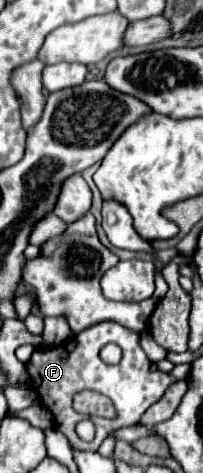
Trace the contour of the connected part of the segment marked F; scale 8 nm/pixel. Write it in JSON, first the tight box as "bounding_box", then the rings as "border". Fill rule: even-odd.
{"bounding_box":[26,321,178,451],"border":[[[104,321],[100,325],[94,325],[94,327],[86,329],[86,331],[80,331],[66,345],[36,349],[32,353],[32,357],[28,359],[26,371],[30,375],[30,387],[38,393],[42,405],[56,417],[56,429],[60,429],[70,439],[70,445],[74,449],[78,449],[78,451],[98,451],[100,443],[108,437],[110,431],[126,427],[126,425],[136,425],[140,421],[140,417],[144,415],[144,411],[150,405],[154,405],[172,383],[178,381],[176,377],[172,377],[168,373],[162,373],[158,369],[156,371],[150,369],[150,361],[148,361],[146,353],[142,351],[142,347],[138,343],[138,337],[140,337],[138,333],[132,333],[118,323]],[[106,343],[116,343],[124,349],[120,365],[106,365],[100,359],[98,351]],[[82,389],[96,389],[98,393],[102,393],[106,397],[112,397],[112,403],[118,411],[116,419],[96,417],[92,420],[96,432],[94,441],[90,441],[90,443],[80,441],[80,437],[74,431],[76,423],[86,419],[84,415],[78,415],[72,409],[72,397]]]}

